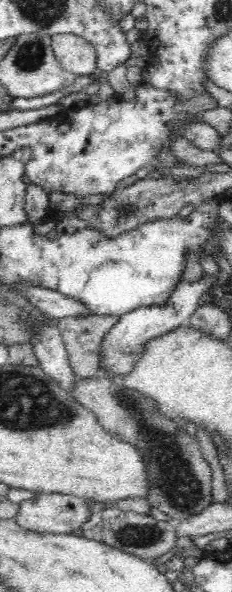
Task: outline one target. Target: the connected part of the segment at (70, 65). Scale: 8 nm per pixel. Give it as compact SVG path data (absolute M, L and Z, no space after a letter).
M73 34L53 35L52 47L60 67L75 76L90 75L98 70L97 51L84 38Z

